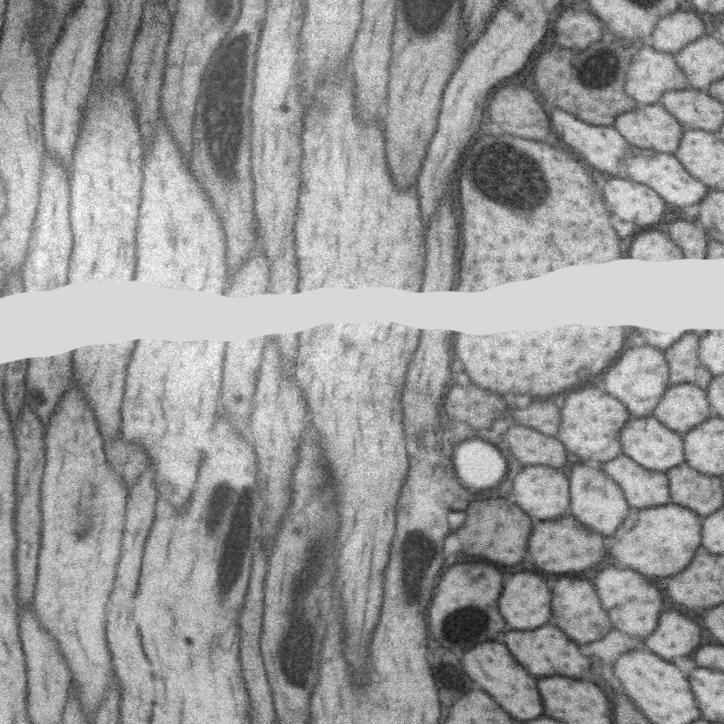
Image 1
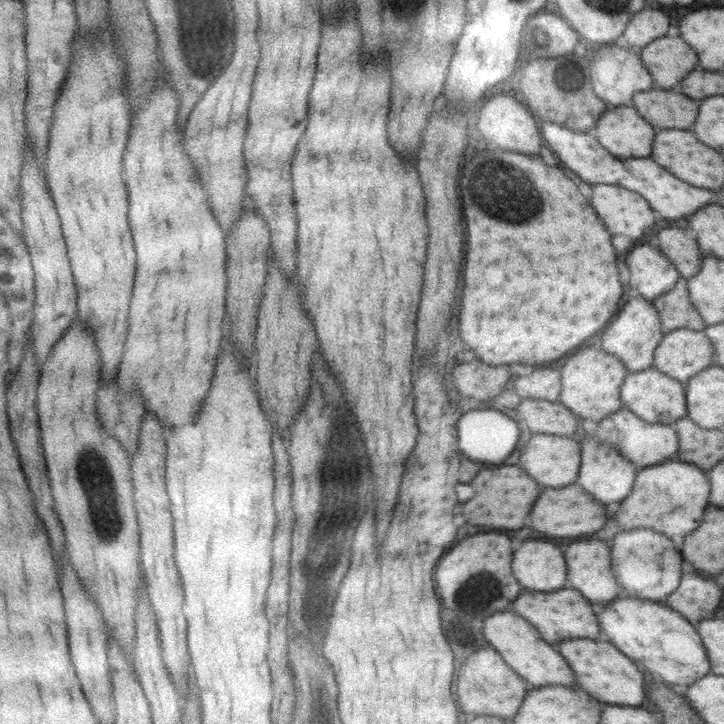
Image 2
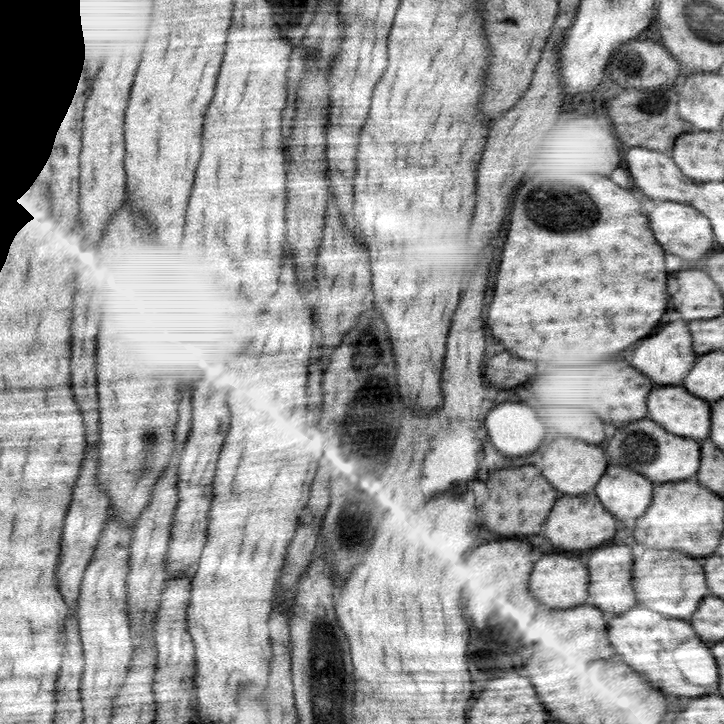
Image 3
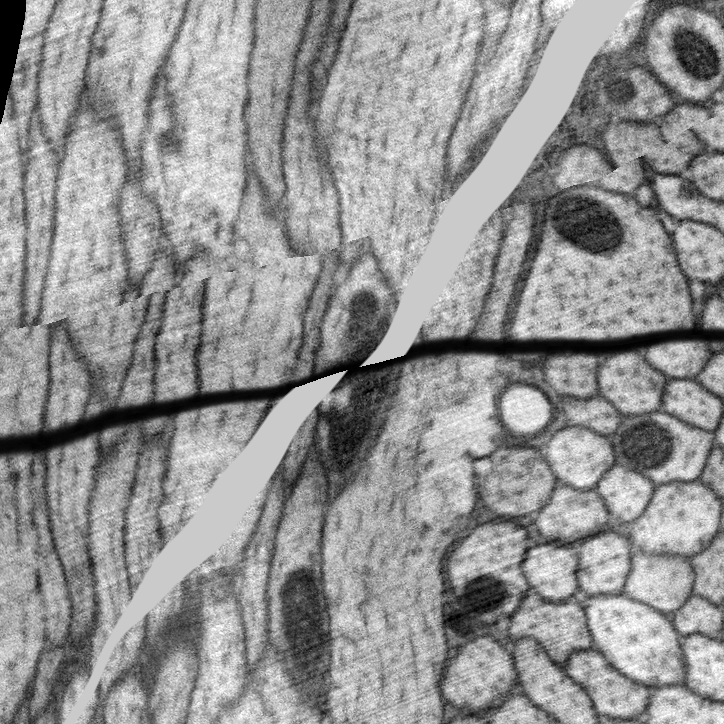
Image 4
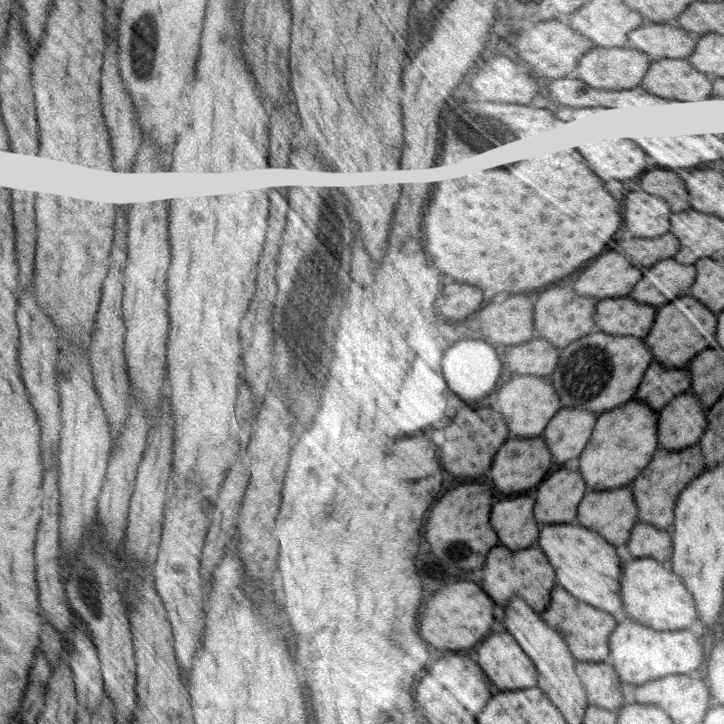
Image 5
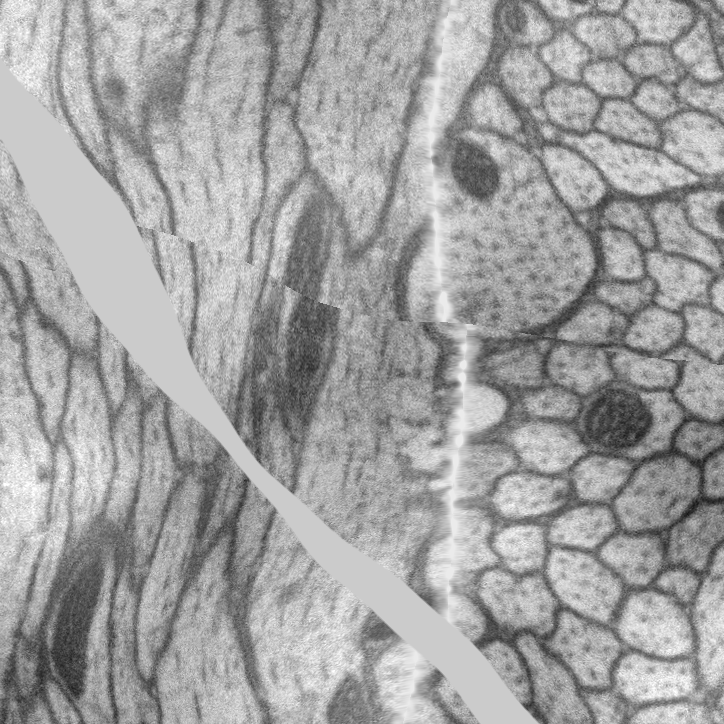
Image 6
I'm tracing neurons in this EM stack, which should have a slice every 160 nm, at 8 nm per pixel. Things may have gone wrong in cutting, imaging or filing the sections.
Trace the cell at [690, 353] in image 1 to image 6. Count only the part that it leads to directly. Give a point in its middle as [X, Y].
[625, 297]

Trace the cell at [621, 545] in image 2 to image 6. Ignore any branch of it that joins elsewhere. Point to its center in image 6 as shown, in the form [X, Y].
[640, 559]

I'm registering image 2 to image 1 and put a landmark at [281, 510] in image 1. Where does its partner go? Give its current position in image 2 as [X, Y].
[297, 502]

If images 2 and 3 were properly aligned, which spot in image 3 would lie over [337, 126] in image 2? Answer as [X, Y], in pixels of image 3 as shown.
[399, 126]

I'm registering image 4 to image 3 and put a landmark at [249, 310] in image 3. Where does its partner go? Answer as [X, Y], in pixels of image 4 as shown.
[235, 283]

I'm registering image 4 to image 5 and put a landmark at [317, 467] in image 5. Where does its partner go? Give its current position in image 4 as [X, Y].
[360, 482]

